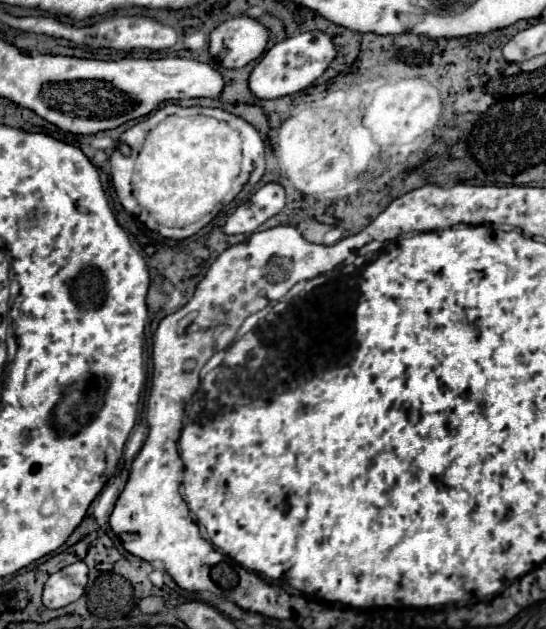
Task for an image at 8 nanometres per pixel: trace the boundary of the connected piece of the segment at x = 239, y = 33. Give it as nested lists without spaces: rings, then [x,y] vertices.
[[[230,18],[210,32],[210,56],[220,68],[242,68],[256,60],[268,42],[268,30],[254,18]]]

